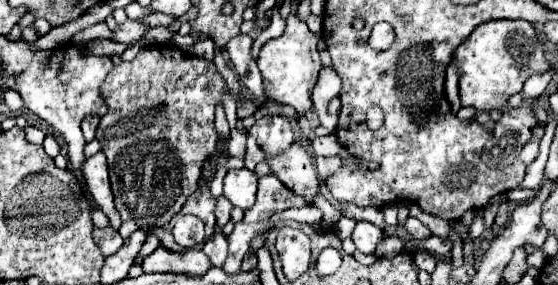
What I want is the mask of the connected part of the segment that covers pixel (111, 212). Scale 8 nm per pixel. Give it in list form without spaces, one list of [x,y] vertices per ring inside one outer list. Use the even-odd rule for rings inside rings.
[[[102,152],[94,154],[92,158],[86,160],[84,164],[84,178],[86,178],[86,190],[92,196],[96,208],[100,208],[114,230],[120,228],[122,220],[120,214],[114,206],[114,196],[110,190],[110,178],[108,178],[108,166],[106,166],[106,156]]]

